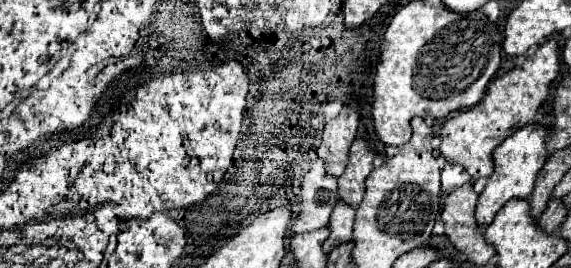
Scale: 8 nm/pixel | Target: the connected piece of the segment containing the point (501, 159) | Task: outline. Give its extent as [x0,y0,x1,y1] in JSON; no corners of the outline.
[475,124,547,226]

